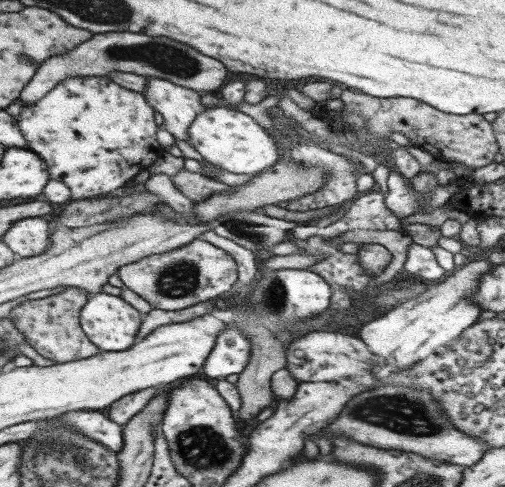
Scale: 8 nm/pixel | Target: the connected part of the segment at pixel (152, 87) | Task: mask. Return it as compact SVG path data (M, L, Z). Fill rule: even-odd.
M147 78L147 88L143 92L145 100L153 110L162 114L164 125L175 140L189 143L189 126L205 110L201 103L200 91L177 86L169 80Z

